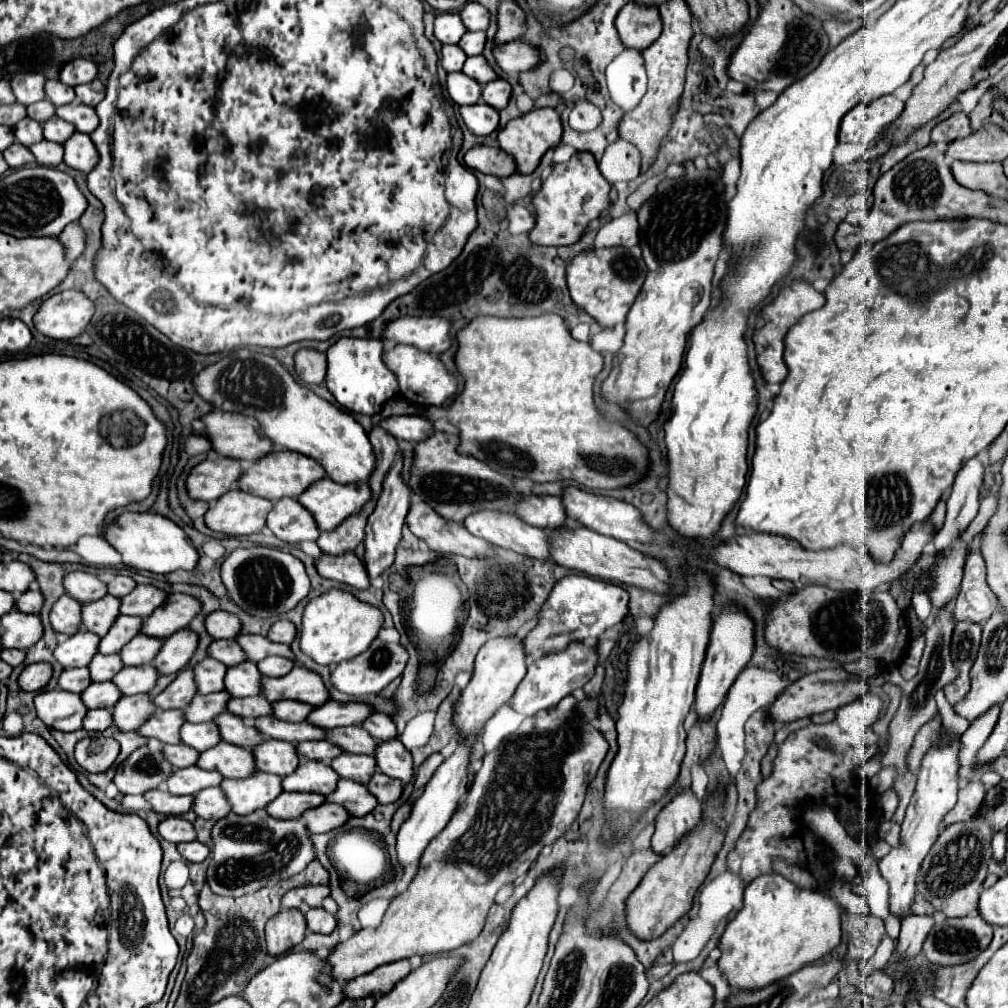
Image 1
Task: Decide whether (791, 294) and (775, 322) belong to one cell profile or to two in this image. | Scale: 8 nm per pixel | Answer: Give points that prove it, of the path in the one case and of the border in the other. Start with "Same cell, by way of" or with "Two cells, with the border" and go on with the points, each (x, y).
Same cell, by way of (773, 315)

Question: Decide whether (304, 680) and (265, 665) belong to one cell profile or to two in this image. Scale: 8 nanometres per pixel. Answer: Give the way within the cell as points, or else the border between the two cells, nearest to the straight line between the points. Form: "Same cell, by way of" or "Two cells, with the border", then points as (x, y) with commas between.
Two cells, with the border (261, 675), (275, 678), (284, 677), (284, 675), (288, 675), (288, 673), (290, 673), (290, 671), (295, 666)

